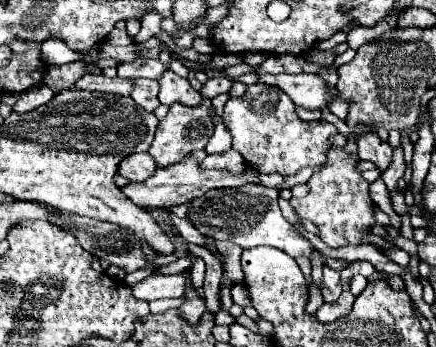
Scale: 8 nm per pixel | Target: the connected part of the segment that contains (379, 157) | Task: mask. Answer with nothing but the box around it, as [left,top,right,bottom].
[358,132,392,172]

